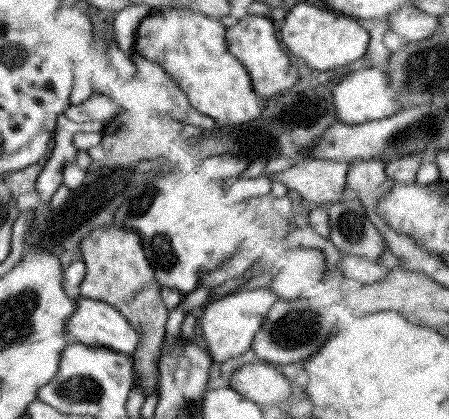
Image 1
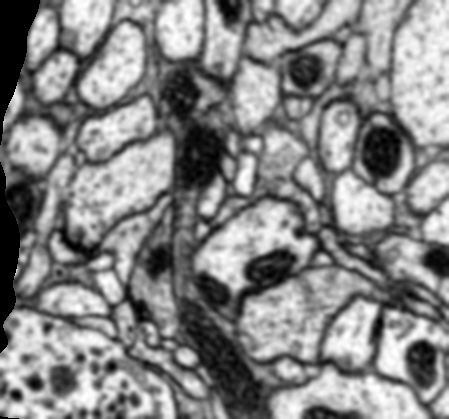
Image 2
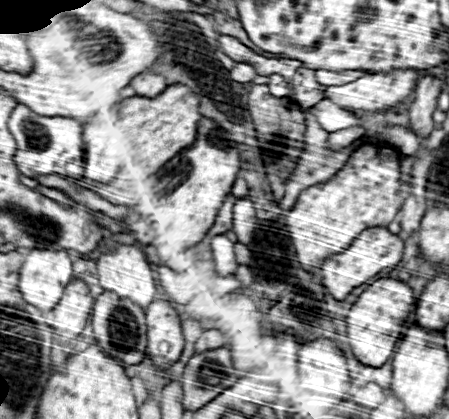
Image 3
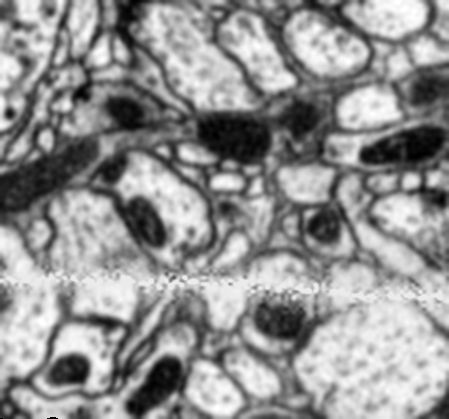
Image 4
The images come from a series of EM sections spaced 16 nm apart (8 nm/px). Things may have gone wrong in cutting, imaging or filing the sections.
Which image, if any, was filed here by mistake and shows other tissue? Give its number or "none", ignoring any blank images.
none

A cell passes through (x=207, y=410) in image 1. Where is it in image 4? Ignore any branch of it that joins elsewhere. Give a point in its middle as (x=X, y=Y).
(x=214, y=394)

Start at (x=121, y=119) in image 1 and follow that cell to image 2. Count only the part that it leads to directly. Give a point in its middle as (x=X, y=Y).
(x=151, y=289)

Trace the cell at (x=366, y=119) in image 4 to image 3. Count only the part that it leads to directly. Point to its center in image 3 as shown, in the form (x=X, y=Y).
(x=324, y=376)

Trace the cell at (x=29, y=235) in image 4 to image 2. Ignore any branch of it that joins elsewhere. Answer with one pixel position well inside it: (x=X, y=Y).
(x=291, y=370)

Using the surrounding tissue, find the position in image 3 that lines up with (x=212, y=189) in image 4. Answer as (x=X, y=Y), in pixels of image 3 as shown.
(x=213, y=241)

